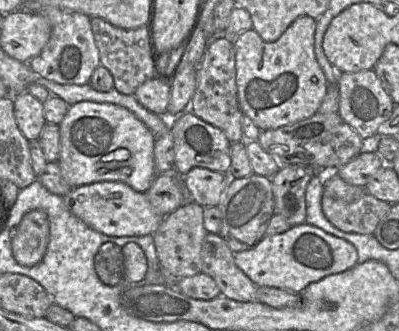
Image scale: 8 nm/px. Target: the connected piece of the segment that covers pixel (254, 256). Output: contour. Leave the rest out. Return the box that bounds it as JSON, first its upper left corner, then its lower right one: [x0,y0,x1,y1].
[233,223,358,294]

